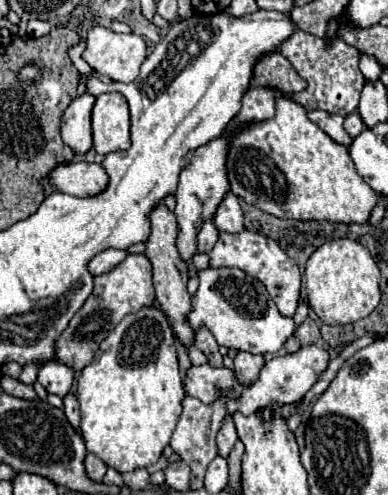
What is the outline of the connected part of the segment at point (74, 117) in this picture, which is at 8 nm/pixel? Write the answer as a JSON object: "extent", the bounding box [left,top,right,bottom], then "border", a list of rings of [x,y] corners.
{"extent":[61,92,95,154],"border":[[[85,92],[83,96],[77,96],[63,112],[61,136],[63,136],[63,142],[71,146],[75,154],[85,154],[91,148],[93,104],[95,104],[95,98],[89,92]]]}

